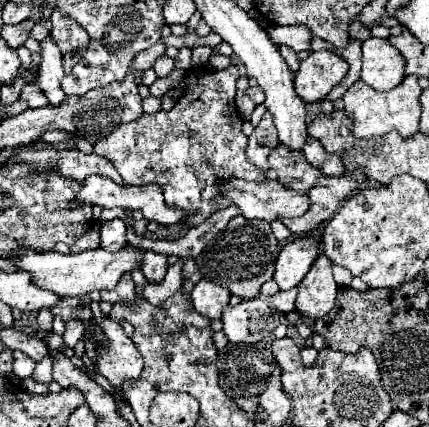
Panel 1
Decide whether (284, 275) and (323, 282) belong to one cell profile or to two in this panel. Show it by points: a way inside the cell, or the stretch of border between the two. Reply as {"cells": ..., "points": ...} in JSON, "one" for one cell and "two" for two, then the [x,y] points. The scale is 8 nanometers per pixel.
{"cells":"two","points":[[297,287],[305,279],[305,276],[308,274],[308,271],[310,271],[312,265],[316,262],[316,259],[318,259],[322,251]]}

